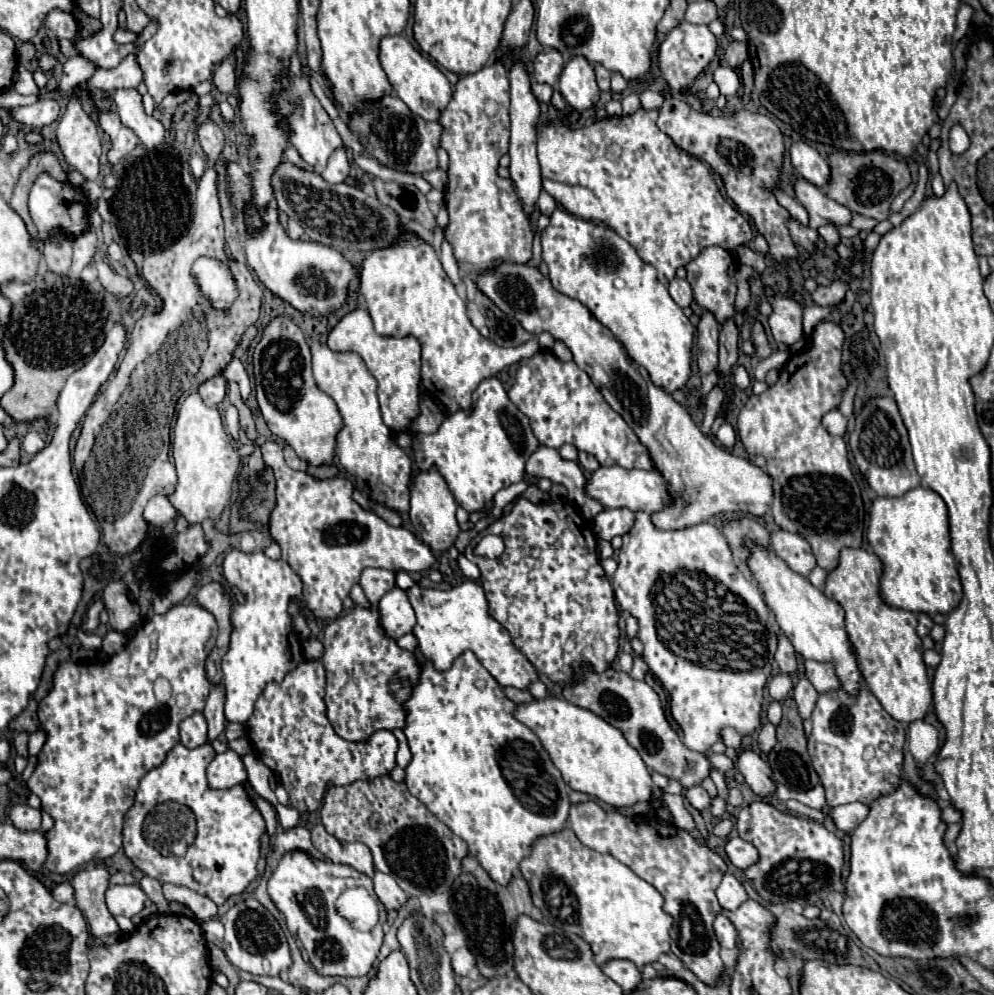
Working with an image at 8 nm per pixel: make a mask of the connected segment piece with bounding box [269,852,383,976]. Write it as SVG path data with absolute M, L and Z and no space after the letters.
M289 852L277 864L269 878L269 896L287 920L291 936L307 952L309 964L321 976L365 976L369 974L383 942L383 930L355 930L335 910L337 896L353 886L353 868L335 866L323 860L311 860L305 852Z

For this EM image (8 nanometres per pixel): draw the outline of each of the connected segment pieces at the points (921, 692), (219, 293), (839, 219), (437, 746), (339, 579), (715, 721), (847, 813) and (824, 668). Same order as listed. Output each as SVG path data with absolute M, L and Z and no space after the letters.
M863 548L841 550L839 566L829 572L825 594L839 602L845 610L845 630L865 686L877 696L881 706L899 722L915 722L925 718L931 706L931 684L923 662L923 646L917 636L917 616L909 610L891 608L879 594L883 574L881 560Z
M199 258L193 266L199 286L215 308L229 308L233 298L237 298L237 286L229 266L213 258Z
M807 180L795 182L795 196L809 212L809 226L819 228L825 224L849 226L853 220L853 212L847 206L831 200L821 188L809 184Z
M473 652L461 654L461 656L453 662L451 670L445 670L445 672L439 672L439 670L435 670L435 668L431 666L431 662L425 662L425 664L423 664L423 670L421 670L421 682L413 688L413 698L409 698L409 702L405 702L407 726L405 726L403 732L405 732L405 736L407 736L407 740L409 740L409 748L411 748L411 752L413 752L413 760L411 760L411 764L405 768L405 772L407 772L405 784L407 784L409 792L411 792L415 798L419 798L443 824L447 824L455 836L459 836L459 838L463 838L463 840L467 842L467 846L469 846L469 856L477 858L477 860L481 862L481 866L487 870L487 874L489 874L497 884L501 884L501 886L507 886L507 884L509 884L509 880L513 878L513 872L519 868L521 860L523 860L525 856L529 856L531 846L533 846L533 842L535 842L539 836L547 836L547 834L561 832L561 830L567 826L565 822L567 822L567 818L569 818L569 806L571 806L571 802L569 802L569 792L567 792L569 788L567 788L567 784L565 784L565 780L563 780L563 776L561 776L561 772L559 772L559 770L555 768L555 764L551 762L547 750L543 748L543 744L539 742L539 738L535 736L535 732L533 732L531 728L527 728L525 724L521 724L521 722L513 716L515 708L517 708L517 704L511 702L511 700L505 696L501 684L481 666L481 662L475 658Z
M277 442L261 444L263 460L273 468L277 480L277 508L271 514L269 532L281 546L283 560L303 582L305 608L321 620L333 620L343 610L343 598L359 582L363 568L385 568L393 572L423 572L435 564L429 546L407 528L393 528L377 514L361 510L353 502L353 482L343 478L315 480L305 472L291 470L283 462Z
M637 512L633 530L629 530L629 534L623 536L623 546L619 550L619 558L617 558L619 566L613 574L613 590L615 590L615 600L619 604L621 610L629 612L637 624L637 636L643 642L645 650L645 662L649 666L649 670L655 674L655 678L663 684L663 688L669 692L669 708L671 708L671 716L675 718L675 722L679 724L679 728L683 730L683 744L689 750L697 750L697 752L709 752L709 748L721 740L721 730L723 728L735 728L741 736L751 734L753 730L757 730L761 726L761 706L763 706L763 688L765 682L773 670L773 654L777 650L777 636L779 636L779 626L775 622L775 618L769 614L769 608L765 606L765 600L761 598L761 592L757 590L757 586L753 584L753 580L747 580L747 572L735 562L725 536L721 534L719 528L715 528L713 524L697 524L685 530L673 530L673 532L663 532L657 530L651 524L651 516L645 512Z
M863 802L835 806L831 812L831 818L835 820L837 828L843 832L853 832L867 816L869 816L869 806Z
M807 660L805 662L805 674L813 682L817 692L837 690L841 686L833 662L813 662L813 660Z

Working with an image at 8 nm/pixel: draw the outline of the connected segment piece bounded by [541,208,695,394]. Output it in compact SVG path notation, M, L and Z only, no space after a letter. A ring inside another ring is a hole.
M561 208L551 214L549 226L541 234L543 262L551 270L551 284L565 296L585 304L591 314L625 344L627 354L647 368L655 386L669 394L683 388L683 378L691 378L695 328L681 306L673 302L667 288L657 280L655 268L645 264L635 248L611 228L595 226ZM595 248L619 248L623 262L615 268L599 266L593 262L593 254L597 258L597 252L591 250Z

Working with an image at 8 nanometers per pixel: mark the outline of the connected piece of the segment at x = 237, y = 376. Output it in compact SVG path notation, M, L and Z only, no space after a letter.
M237 358L231 360L231 364L225 368L223 376L225 376L227 380L233 380L233 382L239 384L239 390L241 390L241 398L243 398L243 400L249 398L249 394L251 394L251 380L249 380L247 370L243 368L243 364L241 364Z

